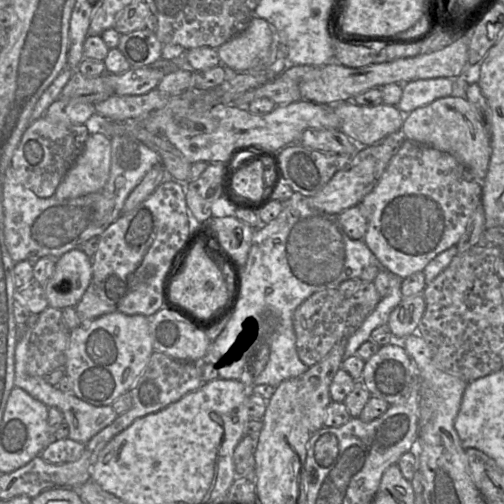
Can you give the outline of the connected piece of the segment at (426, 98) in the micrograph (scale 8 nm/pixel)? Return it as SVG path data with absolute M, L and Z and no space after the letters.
M438 77L397 83L402 85L402 97L396 108L399 111L410 113L436 99L451 96L456 79L457 77Z

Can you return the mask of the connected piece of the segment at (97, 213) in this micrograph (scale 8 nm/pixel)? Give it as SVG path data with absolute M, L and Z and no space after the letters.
M129 136L111 137L111 165L105 186L97 192L77 198L40 198L15 178L9 165L3 183L4 239L11 259L36 262L42 257L61 257L94 236L100 236L122 214L130 193L149 170L161 163L160 156L141 141Z

